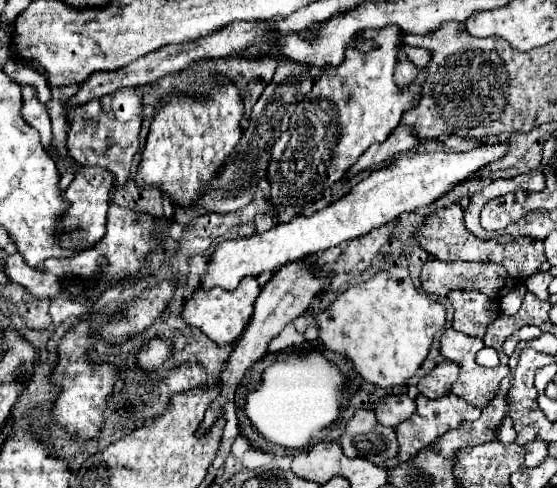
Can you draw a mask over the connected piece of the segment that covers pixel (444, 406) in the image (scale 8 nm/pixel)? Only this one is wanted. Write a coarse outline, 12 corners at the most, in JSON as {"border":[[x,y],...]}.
{"border":[[452,392],[430,400],[418,394],[416,412],[400,426],[390,472],[438,436],[476,420],[480,408]]}

